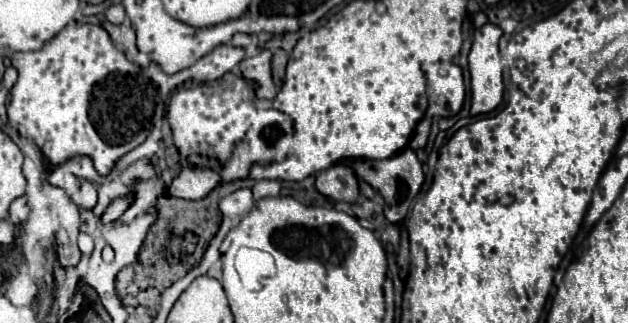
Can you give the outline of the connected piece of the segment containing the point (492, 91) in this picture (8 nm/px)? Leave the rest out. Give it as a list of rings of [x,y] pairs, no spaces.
[[[486,23],[480,29],[474,29],[474,43],[468,55],[472,115],[490,113],[502,103],[504,83],[498,55],[500,37],[502,29],[494,23]]]

